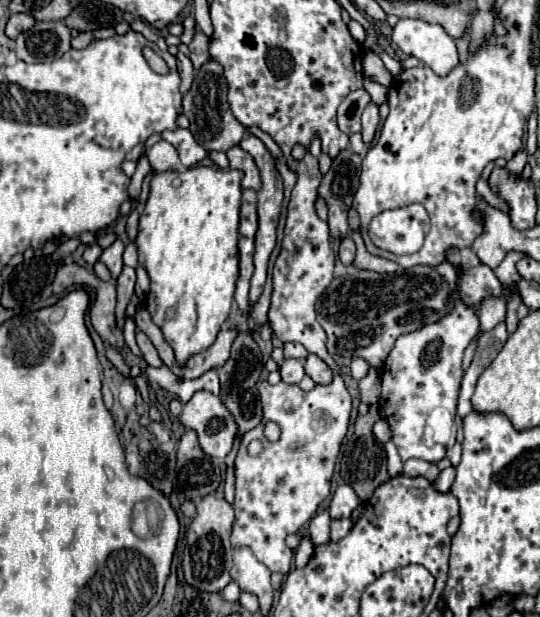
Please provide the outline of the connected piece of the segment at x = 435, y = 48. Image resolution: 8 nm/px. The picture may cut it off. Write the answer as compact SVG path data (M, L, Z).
M399 19L391 39L405 55L417 57L441 77L459 63L455 41L441 25L431 25L419 19Z

